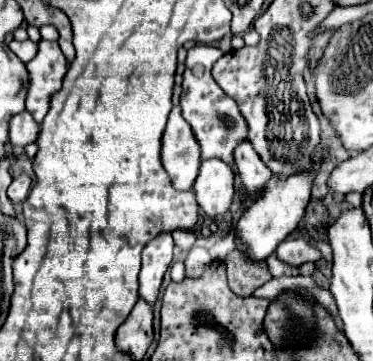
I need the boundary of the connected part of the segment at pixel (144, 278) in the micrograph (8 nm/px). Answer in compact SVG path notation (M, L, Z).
M169 233L157 235L143 249L143 267L139 271L139 297L145 303L155 305L163 275L169 269L171 259L173 259L173 239Z

